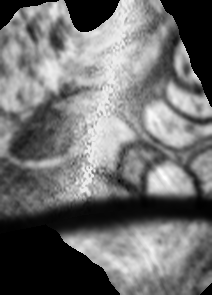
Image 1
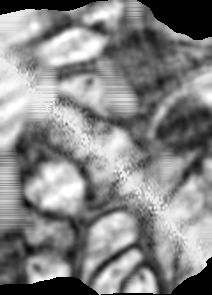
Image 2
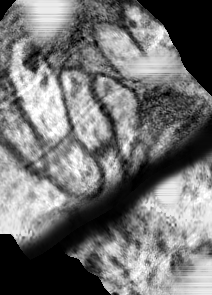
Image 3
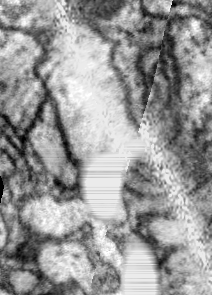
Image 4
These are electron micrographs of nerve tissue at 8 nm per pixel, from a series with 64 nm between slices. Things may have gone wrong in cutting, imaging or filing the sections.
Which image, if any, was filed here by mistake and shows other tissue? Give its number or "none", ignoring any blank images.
4

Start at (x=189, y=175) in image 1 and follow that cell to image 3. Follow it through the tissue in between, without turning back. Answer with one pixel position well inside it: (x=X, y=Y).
(x=39, y=98)

